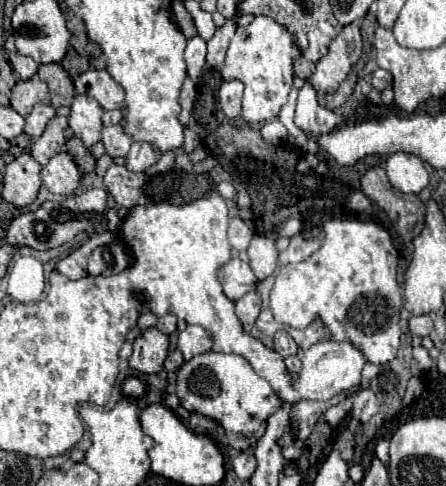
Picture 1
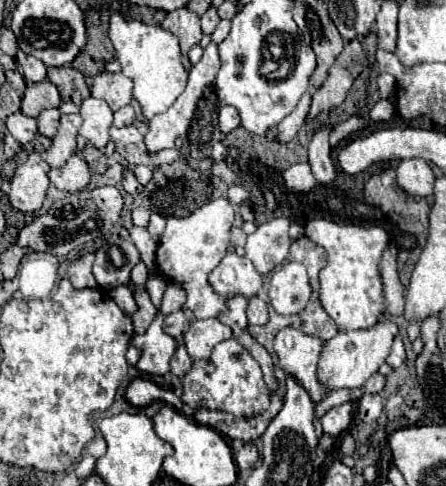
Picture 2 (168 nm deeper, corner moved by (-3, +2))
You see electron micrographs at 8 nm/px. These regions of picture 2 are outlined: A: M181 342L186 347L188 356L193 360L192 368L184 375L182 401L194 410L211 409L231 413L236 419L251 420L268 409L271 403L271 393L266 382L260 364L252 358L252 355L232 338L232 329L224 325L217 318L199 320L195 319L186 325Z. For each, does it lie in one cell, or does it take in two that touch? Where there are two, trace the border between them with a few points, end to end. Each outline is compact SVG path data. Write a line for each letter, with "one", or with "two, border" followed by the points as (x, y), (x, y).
A: two, border (231, 338), (221, 340), (207, 356), (193, 361)

